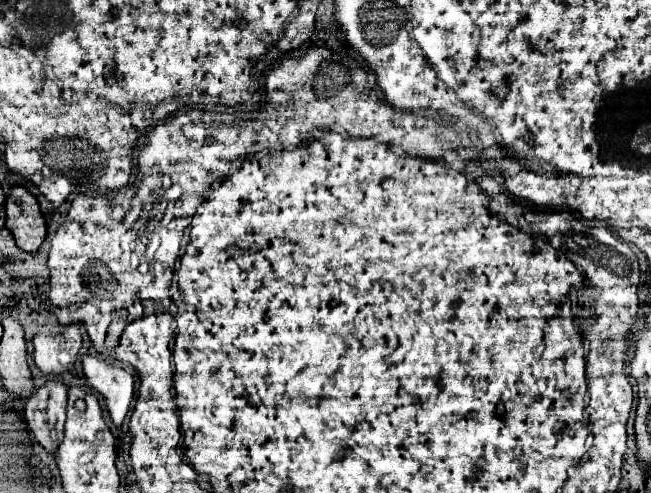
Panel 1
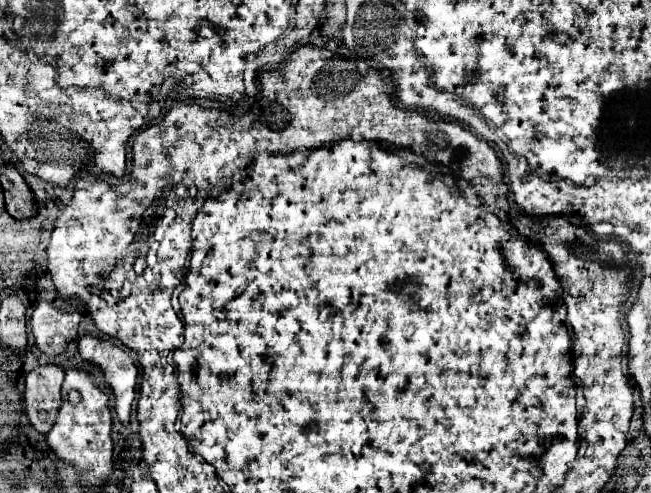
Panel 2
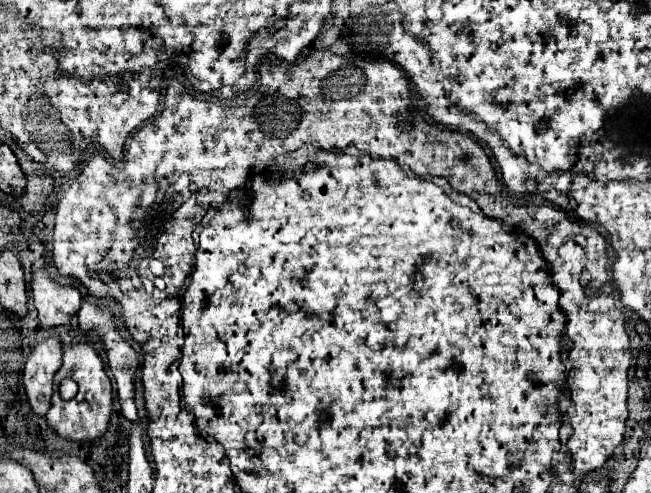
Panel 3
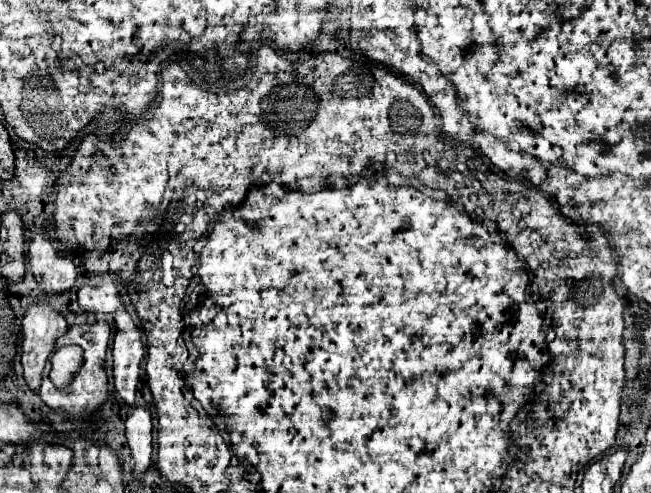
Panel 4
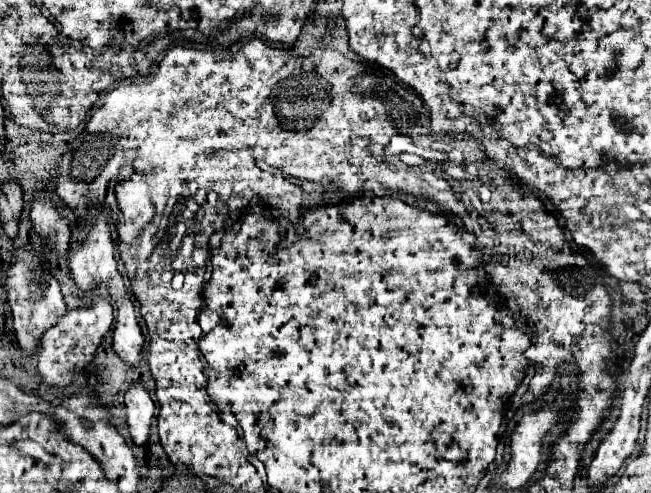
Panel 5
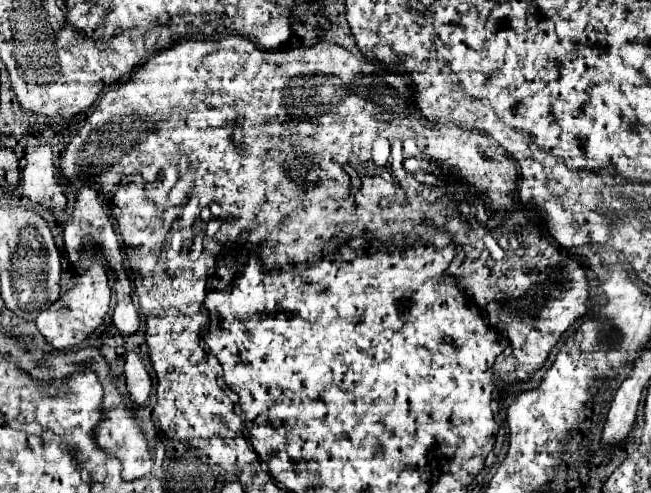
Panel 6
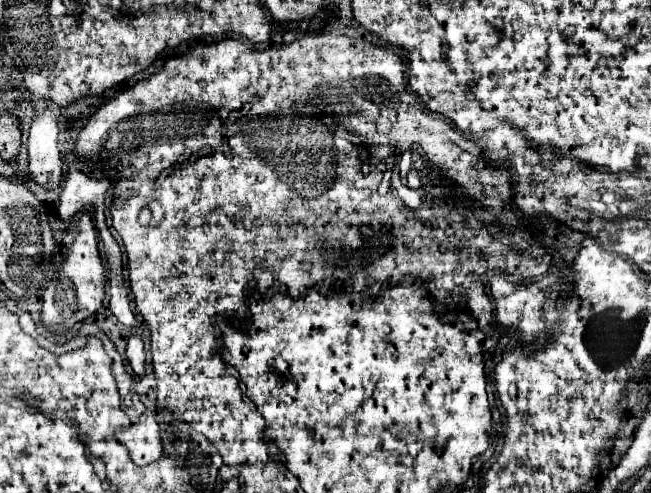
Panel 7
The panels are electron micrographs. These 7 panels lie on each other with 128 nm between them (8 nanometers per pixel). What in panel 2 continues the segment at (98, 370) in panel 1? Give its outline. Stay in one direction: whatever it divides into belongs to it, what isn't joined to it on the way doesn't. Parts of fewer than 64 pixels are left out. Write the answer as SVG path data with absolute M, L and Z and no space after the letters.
M82 334L78 338L78 350L84 360L102 368L106 382L116 394L118 420L122 424L128 424L132 402L136 396L136 376L138 376L130 352L92 334Z

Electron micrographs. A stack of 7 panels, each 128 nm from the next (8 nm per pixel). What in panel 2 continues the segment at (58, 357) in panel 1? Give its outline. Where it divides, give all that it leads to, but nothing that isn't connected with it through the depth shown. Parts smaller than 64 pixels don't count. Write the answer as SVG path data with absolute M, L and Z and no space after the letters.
M40 302L32 314L36 344L46 354L60 354L76 338L82 314L76 308L58 308L54 302Z

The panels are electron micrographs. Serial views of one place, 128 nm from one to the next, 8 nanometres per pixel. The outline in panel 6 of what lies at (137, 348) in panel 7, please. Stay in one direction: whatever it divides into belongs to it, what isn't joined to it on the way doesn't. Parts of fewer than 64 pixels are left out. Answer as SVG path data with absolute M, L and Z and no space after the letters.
M132 350L126 354L126 364L124 364L124 376L128 384L130 398L136 402L136 406L144 406L152 388L148 370L140 358L138 350Z

